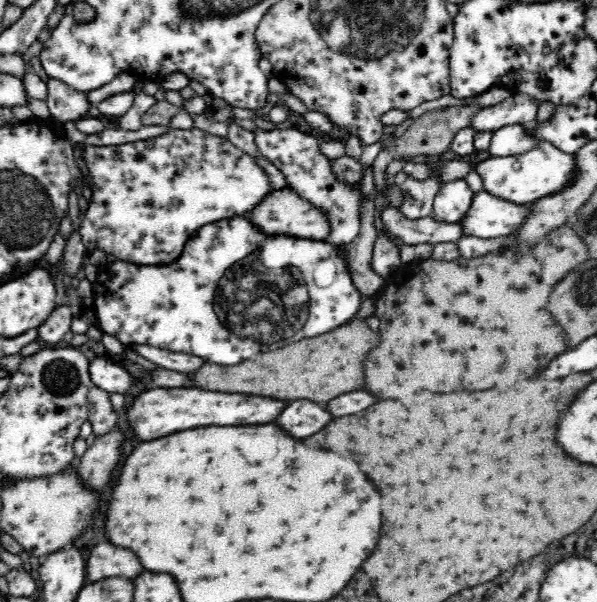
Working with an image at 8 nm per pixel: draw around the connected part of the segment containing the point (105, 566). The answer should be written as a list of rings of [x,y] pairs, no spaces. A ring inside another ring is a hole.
[[[111,542],[97,544],[87,560],[87,578],[93,582],[109,576],[135,578],[143,570],[145,568],[141,560],[135,556],[135,552],[127,548],[119,548],[117,544],[111,544]]]

